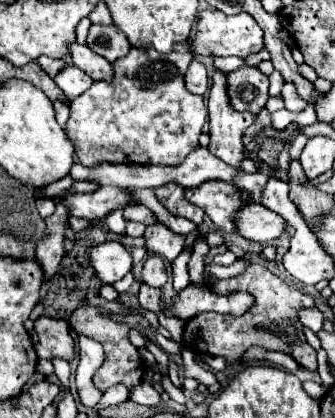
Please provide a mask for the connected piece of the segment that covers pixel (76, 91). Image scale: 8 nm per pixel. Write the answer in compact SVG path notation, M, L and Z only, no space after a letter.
M67 64L57 76L55 76L55 84L63 90L63 94L73 100L77 98L79 94L83 94L85 90L91 88L93 80L79 68L75 68L73 64Z

